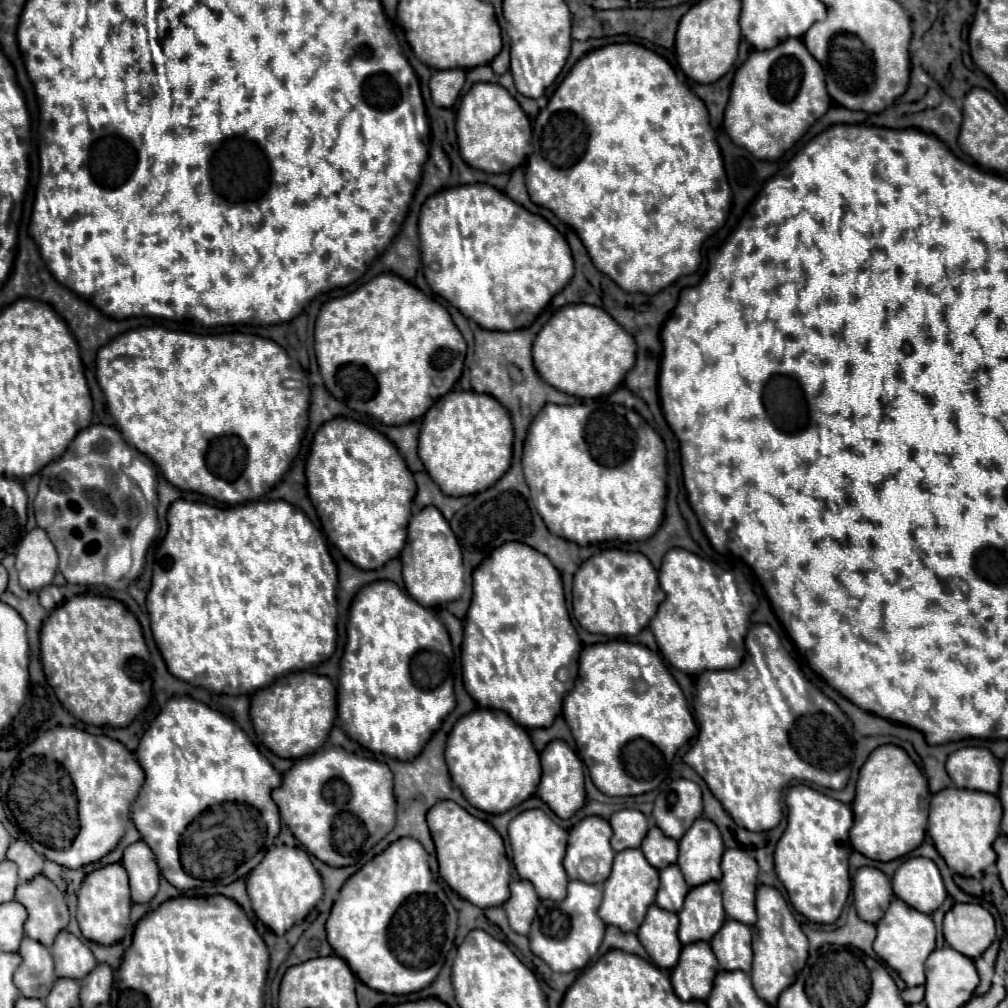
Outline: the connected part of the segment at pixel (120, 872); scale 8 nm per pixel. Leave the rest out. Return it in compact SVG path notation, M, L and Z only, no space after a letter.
M107 864L99 870L93 870L85 876L81 890L77 892L77 922L81 932L87 940L109 946L119 942L125 936L129 926L129 908L131 908L131 894L127 886L127 870L117 864Z

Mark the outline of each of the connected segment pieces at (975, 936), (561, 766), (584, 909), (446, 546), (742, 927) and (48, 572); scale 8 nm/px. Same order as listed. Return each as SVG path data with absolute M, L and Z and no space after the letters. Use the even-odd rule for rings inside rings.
M955 904L945 914L943 934L951 948L975 960L995 940L995 920L979 904Z
M553 740L545 746L545 750L541 752L541 768L543 768L543 776L537 788L537 796L553 810L555 816L567 820L571 818L583 804L585 804L585 786L583 786L583 762L579 760L579 756L567 746L567 742L563 740Z
M571 880L567 886L565 900L561 902L541 900L535 922L531 924L531 934L529 934L531 952L537 958L545 960L547 966L555 972L581 970L597 954L601 940L605 936L605 926L598 914L602 898L601 886Z
M435 506L423 508L411 518L407 528L407 540L400 561L403 564L403 580L407 592L427 608L441 606L445 602L457 600L463 592L463 556L459 542L451 528L441 518L443 514Z
M727 918L711 940L711 948L721 970L751 970L751 928L747 924Z
M33 528L17 546L19 584L25 590L41 590L53 582L57 572L57 552L43 528Z

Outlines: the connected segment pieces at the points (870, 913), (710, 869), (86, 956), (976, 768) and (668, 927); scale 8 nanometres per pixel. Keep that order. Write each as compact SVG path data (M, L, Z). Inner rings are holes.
M859 868L853 876L853 898L859 918L875 924L893 898L891 880L877 868Z
M697 818L679 840L677 860L691 888L721 878L723 850L725 846L719 828L707 818Z
M61 930L51 946L51 956L55 960L55 974L63 978L85 978L95 966L97 960L93 952L69 930Z
M967 746L947 758L947 772L957 788L997 794L999 762L987 748Z
M651 904L643 926L639 926L637 930L639 942L643 944L651 960L663 970L671 970L679 960L679 950L683 944L677 938L677 926L677 914L671 914L669 910Z

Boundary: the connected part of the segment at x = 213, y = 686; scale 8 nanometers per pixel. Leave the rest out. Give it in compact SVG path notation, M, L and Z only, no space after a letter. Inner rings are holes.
M175 500L167 512L167 534L159 546L157 566L153 572L151 590L147 594L147 610L151 618L151 630L155 642L167 662L169 672L175 678L181 678L193 686L207 688L211 692L223 694L253 694L259 688L269 686L277 676L283 676L293 670L309 670L325 660L331 658L335 650L337 638L337 608L335 608L335 588L337 588L337 566L329 556L329 549L325 537L320 529L313 526L313 522L293 504L285 500L257 500L239 506L217 508L205 502L189 502L189 500Z

